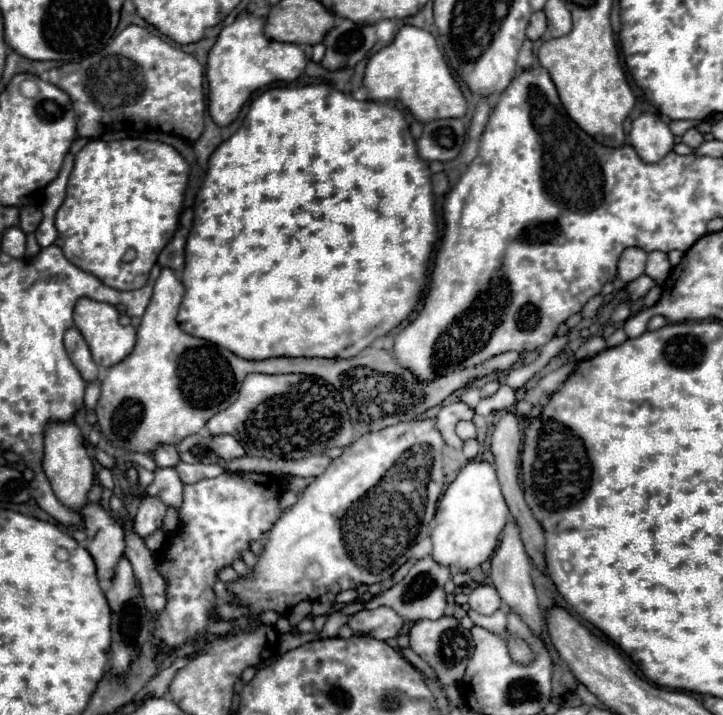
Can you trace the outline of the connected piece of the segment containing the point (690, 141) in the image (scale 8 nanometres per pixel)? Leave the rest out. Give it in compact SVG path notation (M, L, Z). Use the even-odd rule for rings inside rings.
M690 128L690 130L686 130L686 134L682 136L682 142L684 142L686 146L690 146L692 150L696 150L696 148L704 142L704 138L702 138L702 134L700 134L696 128Z

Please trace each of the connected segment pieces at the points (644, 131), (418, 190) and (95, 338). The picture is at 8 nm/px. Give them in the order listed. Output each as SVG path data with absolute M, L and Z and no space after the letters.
M656 114L638 116L628 134L628 142L646 164L660 162L674 148L674 136L668 124Z
M310 84L310 86L276 86L276 88L268 88L266 92L262 92L258 98L252 100L250 110L242 122L242 126L238 128L238 132L228 138L226 142L222 142L210 156L208 162L208 174L204 180L202 190L196 196L194 202L194 224L192 230L188 234L188 242L186 242L186 264L184 264L184 272L182 272L182 284L184 284L184 300L180 304L180 312L178 312L178 324L180 328L196 338L208 340L216 346L228 348L232 354L244 358L244 360L268 360L268 358L340 358L344 356L344 350L352 348L352 356L356 356L362 348L370 346L376 338L386 336L392 328L396 328L402 320L406 320L412 310L416 308L418 300L420 300L420 292L424 288L426 282L426 262L432 254L434 242L436 242L436 222L434 222L434 210L432 210L432 186L428 180L428 164L424 164L418 156L416 156L416 142L410 136L410 128L402 116L400 110L386 106L384 102L358 102L352 96L328 86L328 84Z
M80 298L76 308L74 308L74 324L78 326L84 340L88 342L92 358L94 358L94 362L98 366L110 368L110 366L122 362L134 350L136 330L132 326L122 326L118 310L114 306L110 306L110 304L96 302L96 300L90 300L90 298Z

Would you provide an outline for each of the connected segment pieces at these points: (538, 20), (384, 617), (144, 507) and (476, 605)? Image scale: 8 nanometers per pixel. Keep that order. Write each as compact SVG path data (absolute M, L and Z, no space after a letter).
M536 12L532 18L530 18L530 26L526 30L526 36L530 40L538 40L542 34L546 32L546 14L544 12Z
M380 606L376 610L362 610L354 614L348 620L348 626L354 634L368 634L378 640L390 640L400 634L404 622L392 608Z
M142 498L140 500L140 508L138 514L134 518L134 532L140 538L148 538L150 534L154 534L156 530L160 530L164 514L166 514L166 506L158 500L158 498Z
M480 584L480 586L476 586L476 588L470 592L468 604L470 604L472 610L476 610L476 612L480 612L480 614L492 614L492 612L496 612L496 610L502 606L496 588L492 588L490 584Z

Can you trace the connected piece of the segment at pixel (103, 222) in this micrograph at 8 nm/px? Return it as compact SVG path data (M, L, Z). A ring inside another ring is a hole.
M122 138L110 142L90 140L76 154L64 204L56 212L54 224L58 238L54 244L74 266L94 274L106 286L116 290L142 288L158 260L158 254L168 244L178 226L188 172L190 168L182 154L164 142L152 142L144 138Z

